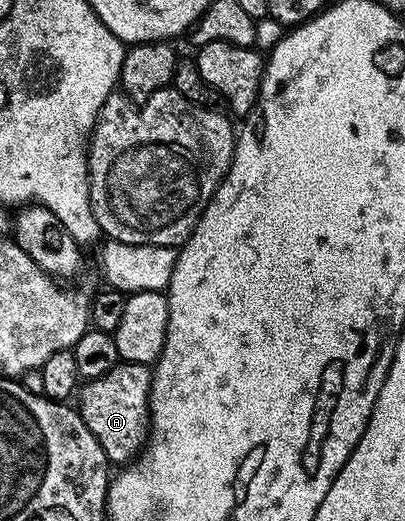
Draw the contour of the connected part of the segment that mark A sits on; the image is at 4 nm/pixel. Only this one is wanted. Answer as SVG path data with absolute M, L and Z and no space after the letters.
M119 362L108 373L88 380L78 389L77 411L89 426L93 438L101 442L112 465L126 466L143 451L149 435L149 409L151 406L152 365Z

